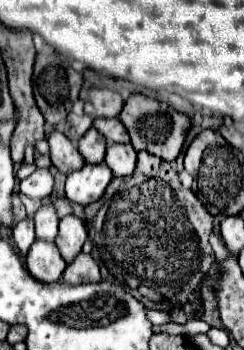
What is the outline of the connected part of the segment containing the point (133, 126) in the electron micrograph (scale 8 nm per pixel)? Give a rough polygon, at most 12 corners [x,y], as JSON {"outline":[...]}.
{"outline":[[131,95],[121,111],[135,151],[177,159],[191,121]]}

